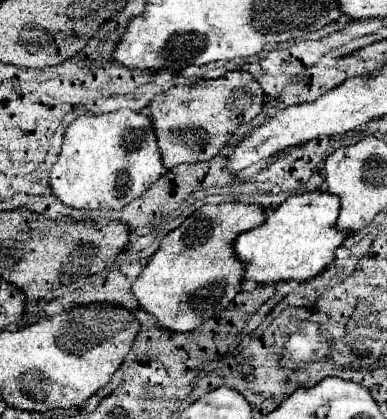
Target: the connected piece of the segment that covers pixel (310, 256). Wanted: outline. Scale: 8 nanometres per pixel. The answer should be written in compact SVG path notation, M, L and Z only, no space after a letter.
M308 191L302 195L292 195L268 213L266 221L242 233L234 241L238 259L244 263L244 281L256 283L278 283L278 281L306 281L318 275L332 259L334 249L346 239L346 231L336 229L336 217L340 209L340 199L324 191Z

